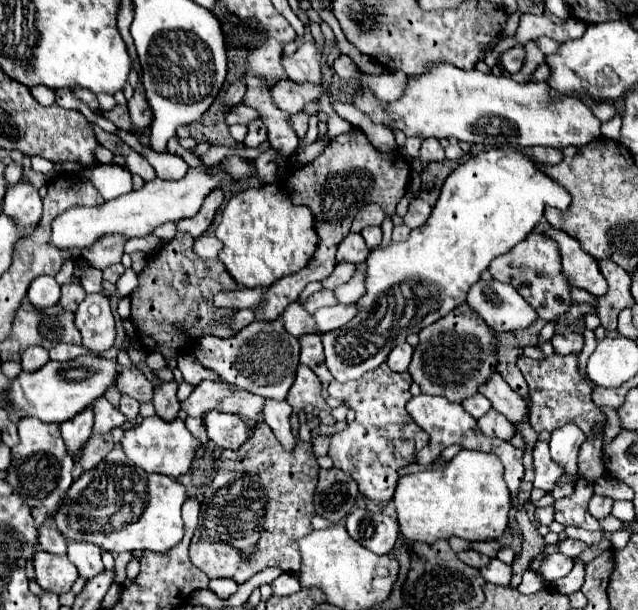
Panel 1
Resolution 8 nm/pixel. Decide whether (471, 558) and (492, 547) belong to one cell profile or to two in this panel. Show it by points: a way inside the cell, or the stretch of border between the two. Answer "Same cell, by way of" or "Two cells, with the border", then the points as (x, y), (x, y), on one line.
Two cells, with the border (471, 548), (473, 550), (476, 550), (477, 552), (487, 555), (488, 557), (491, 557), (491, 559)

